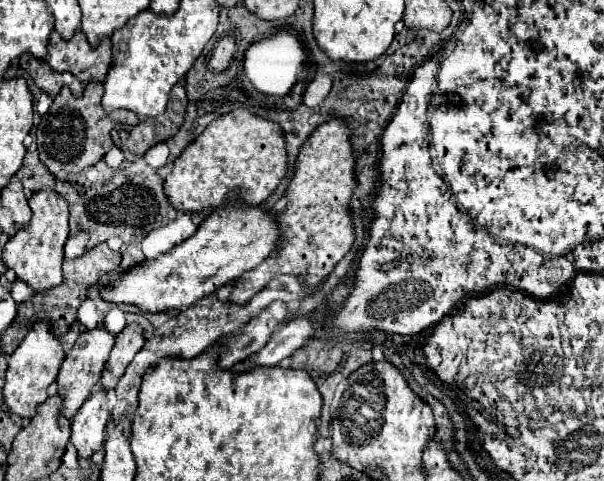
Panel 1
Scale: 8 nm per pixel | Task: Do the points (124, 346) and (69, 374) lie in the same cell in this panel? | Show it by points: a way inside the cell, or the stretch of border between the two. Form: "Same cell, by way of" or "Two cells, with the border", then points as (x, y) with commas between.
Two cells, with the border (99, 386), (101, 381), (101, 374), (104, 372), (105, 369), (105, 362), (109, 359), (111, 350), (115, 345), (115, 337)

